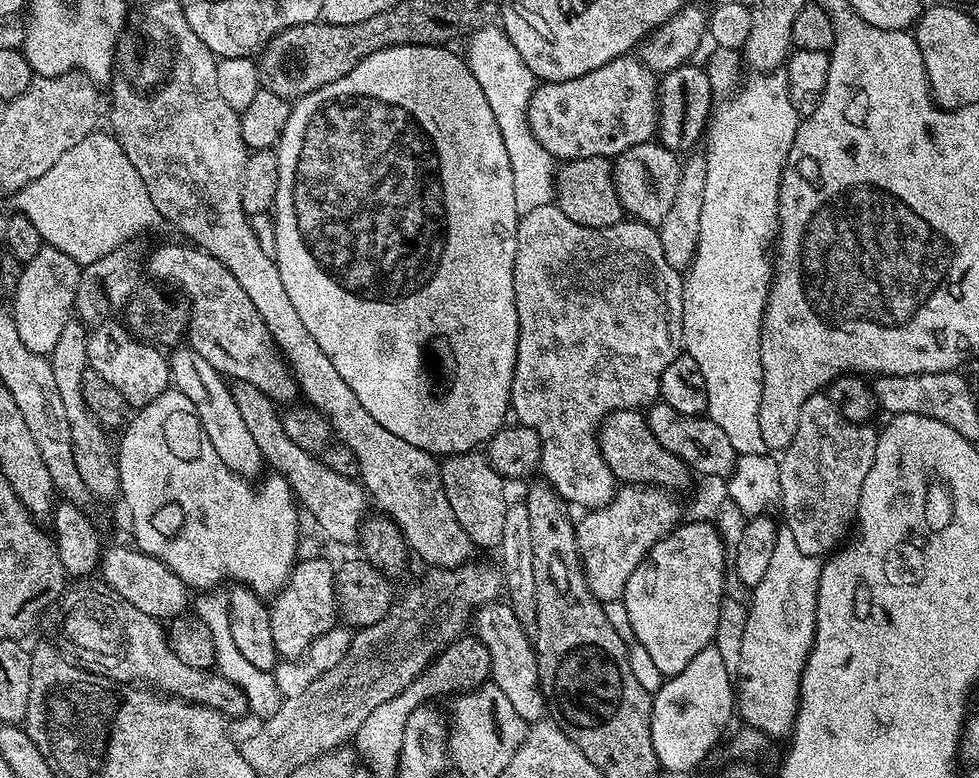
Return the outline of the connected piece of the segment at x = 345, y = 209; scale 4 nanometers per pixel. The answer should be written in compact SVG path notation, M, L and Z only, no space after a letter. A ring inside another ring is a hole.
M395 44L395 45L393 45L393 47L392 47L392 48L382 48L382 49L380 49L380 50L378 50L378 51L377 51L377 52L374 52L374 53L372 53L372 54L370 54L370 55L369 55L369 56L366 56L366 57L364 57L364 58L362 58L362 59L361 59L361 60L360 60L360 61L358 61L358 63L356 63L356 64L355 64L355 65L354 65L354 67L352 67L352 68L351 68L351 69L350 69L350 71L349 71L349 72L348 72L348 73L347 73L347 74L345 74L345 75L344 75L344 76L343 76L343 77L342 77L342 78L338 78L338 79L337 79L337 80L335 80L335 81L334 81L334 82L330 82L330 83L329 83L329 84L326 84L326 85L324 85L324 86L322 86L322 87L321 87L321 88L318 88L318 89L316 89L316 90L314 90L314 91L313 91L313 92L311 92L311 93L310 93L310 94L306 94L306 95L305 95L305 96L301 96L301 97L299 97L299 99L297 99L297 100L296 100L296 101L295 101L295 103L293 103L293 104L292 104L292 112L291 112L291 114L289 114L289 115L288 115L288 117L287 117L287 118L286 118L286 126L285 126L285 127L284 127L284 129L283 129L283 130L282 130L282 134L281 134L281 135L280 135L280 143L279 143L279 144L277 144L277 145L276 145L276 147L275 147L275 149L274 149L274 151L275 151L275 153L276 153L276 162L277 162L277 164L278 164L278 190L277 190L277 191L276 191L276 202L275 202L275 205L274 205L274 213L275 213L275 212L276 212L276 252L275 252L275 248L274 248L274 259L275 259L275 262L276 262L276 265L277 265L277 266L278 266L278 274L282 274L282 286L286 286L286 295L287 295L287 296L288 296L288 297L290 297L290 303L292 303L292 305L294 305L294 310L298 310L298 318L302 318L302 322L303 322L303 324L304 324L304 325L306 325L306 330L310 330L310 334L314 334L314 342L318 342L318 346L322 346L322 354L326 354L326 358L330 358L330 362L334 362L334 370L338 370L338 374L342 374L342 379L343 379L343 380L345 380L345 381L346 381L346 386L350 386L350 390L354 390L354 395L355 395L355 396L356 396L356 397L358 397L358 402L362 402L362 406L366 406L366 410L367 410L367 412L369 412L369 413L370 413L370 415L371 415L371 416L372 416L372 417L373 417L373 418L374 418L374 422L378 422L378 423L380 423L380 424L381 424L381 425L382 425L382 426L386 426L386 430L390 430L390 434L398 434L398 438L402 438L402 442L410 442L410 446L418 446L418 447L419 447L419 448L421 448L421 449L422 449L422 450L426 450L426 451L427 451L427 452L431 452L431 453L433 453L433 454L451 454L451 453L454 453L454 452L471 452L471 451L473 451L473 450L476 450L476 449L479 449L479 448L480 448L480 447L481 447L481 446L484 446L484 445L487 445L487 442L488 442L488 439L490 439L490 438L491 438L491 436L492 436L492 435L494 435L494 434L495 434L495 433L496 433L496 431L498 431L498 429L499 429L499 428L503 428L503 427L504 427L504 425L505 425L505 423L506 423L506 421L507 421L507 418L508 418L508 414L509 414L509 411L510 411L510 405L511 405L511 403L512 403L512 379L513 379L513 378L514 378L514 366L515 366L515 365L516 365L516 355L517 355L517 354L518 354L518 310L517 310L517 309L516 309L516 303L515 303L515 302L514 302L514 270L513 270L513 269L512 269L512 267L513 267L513 266L514 266L514 254L515 254L515 253L516 253L516 239L517 239L517 238L518 238L518 226L519 226L519 225L520 225L520 217L521 217L521 213L519 213L519 212L517 212L517 211L516 211L516 195L515 195L515 194L514 194L514 170L513 170L513 169L512 169L512 167L511 167L511 166L510 166L510 156L509 156L509 155L507 155L507 154L506 154L506 142L502 142L502 130L498 130L498 118L494 118L494 110L490 110L490 102L486 102L486 94L482 94L482 86L478 86L478 82L477 82L477 81L476 81L476 79L475 79L475 78L474 78L474 76L473 76L473 74L472 74L472 72L471 72L471 71L469 71L469 70L468 70L468 65L467 65L467 63L465 63L465 61L464 61L464 60L463 60L463 59L461 59L461 57L460 57L460 60L459 60L459 58L458 58L458 57L456 57L456 56L455 56L455 54L454 54L454 53L452 53L452 52L447 52L447 51L448 51L448 50L449 50L449 49L448 49L448 48L447 48L447 47L444 47L444 46L437 46L437 45L434 45L434 44Z

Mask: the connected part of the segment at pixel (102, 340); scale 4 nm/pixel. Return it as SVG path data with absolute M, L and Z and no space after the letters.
M100 322L87 333L86 354L88 368L97 372L118 394L122 394L125 405L139 410L158 398L170 388L170 364L155 344L137 340L123 323Z

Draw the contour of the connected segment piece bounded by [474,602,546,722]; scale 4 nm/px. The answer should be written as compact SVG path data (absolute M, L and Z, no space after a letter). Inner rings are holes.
M507 602L481 604L475 609L475 616L474 635L484 644L492 663L491 683L496 684L502 690L502 694L506 694L506 698L510 698L510 706L518 710L525 722L545 719L546 701L539 685L536 649L530 639L529 629L520 624Z

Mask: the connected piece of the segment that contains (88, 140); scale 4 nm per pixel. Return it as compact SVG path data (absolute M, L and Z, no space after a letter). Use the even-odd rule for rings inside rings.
M92 131L86 138L82 138L82 142L78 142L78 146L66 150L66 154L62 154L62 158L58 158L58 162L54 162L54 166L42 174L42 178L25 184L14 196L15 211L28 219L34 230L38 230L41 241L68 254L81 266L110 254L110 250L121 244L129 243L139 237L136 236L139 232L152 232L165 223L162 214L150 200L146 183L142 182L137 170L126 158L116 137L107 131L100 131Z

